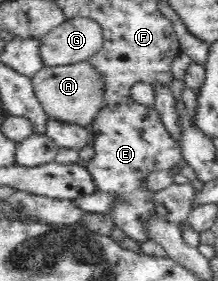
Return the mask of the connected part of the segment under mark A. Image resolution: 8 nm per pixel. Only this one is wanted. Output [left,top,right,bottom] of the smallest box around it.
[31,61,103,127]

